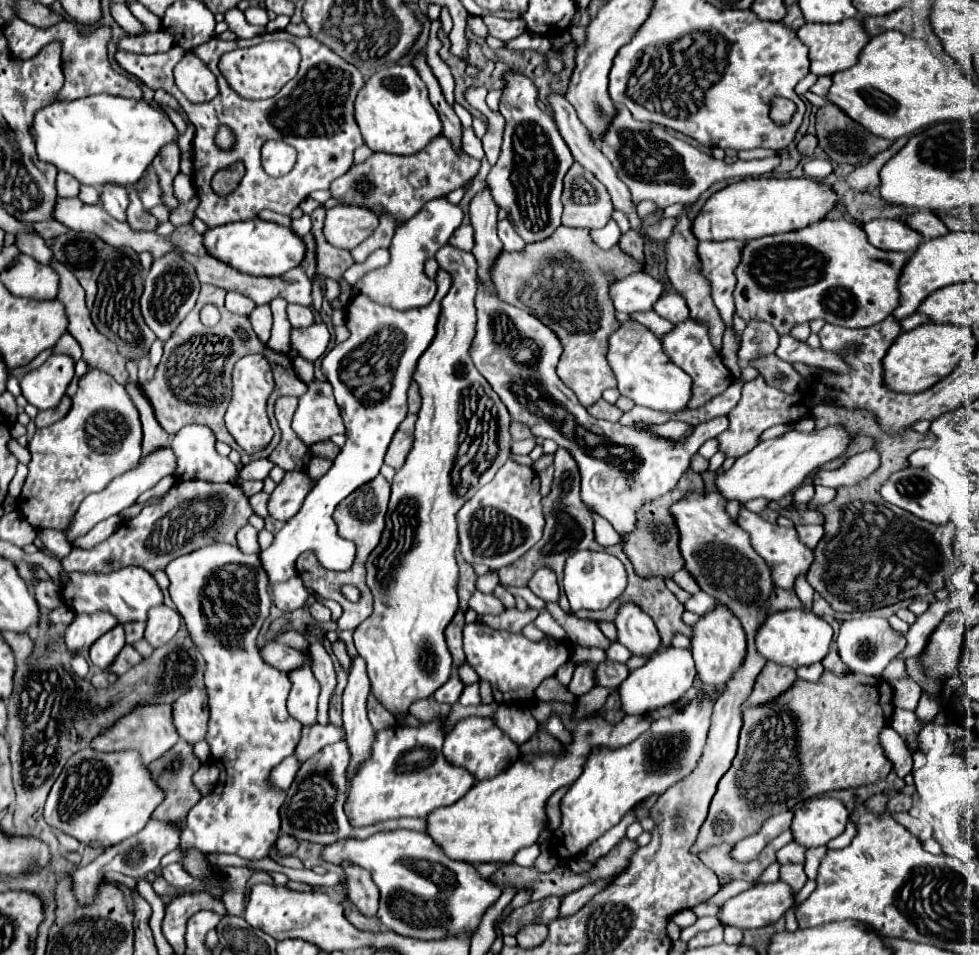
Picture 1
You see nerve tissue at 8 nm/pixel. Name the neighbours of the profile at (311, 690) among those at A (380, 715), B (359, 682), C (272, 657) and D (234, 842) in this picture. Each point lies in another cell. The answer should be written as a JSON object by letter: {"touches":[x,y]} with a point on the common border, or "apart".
{"A":"apart","B":"apart","C":{"touches":[297,667]},"D":{"touches":[286,704]}}

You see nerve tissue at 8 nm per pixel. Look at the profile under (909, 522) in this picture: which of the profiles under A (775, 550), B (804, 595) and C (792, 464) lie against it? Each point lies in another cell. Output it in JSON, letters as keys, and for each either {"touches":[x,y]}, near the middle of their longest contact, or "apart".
{"A":{"touches":[812,561]},"B":{"touches":[809,583]},"C":{"touches":[835,424]}}

